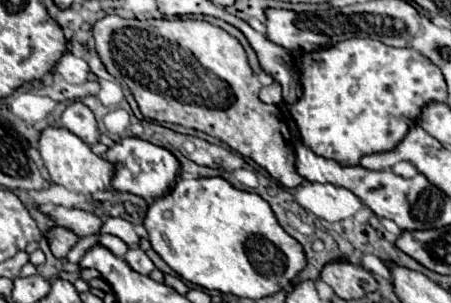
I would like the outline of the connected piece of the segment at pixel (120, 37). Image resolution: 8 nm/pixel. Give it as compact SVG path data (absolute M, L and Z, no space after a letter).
M101 18L93 26L93 36L95 50L101 56L107 72L115 76L121 84L129 86L145 118L155 122L181 124L185 128L195 128L209 136L215 136L223 140L231 150L239 152L243 158L255 160L287 188L295 188L303 182L303 178L295 170L295 150L289 128L283 122L283 116L275 104L263 104L257 98L261 84L247 64L243 46L231 34L217 26L211 26L209 22L191 18L167 20L167 26L165 20L159 20L157 24L143 24L137 18Z

